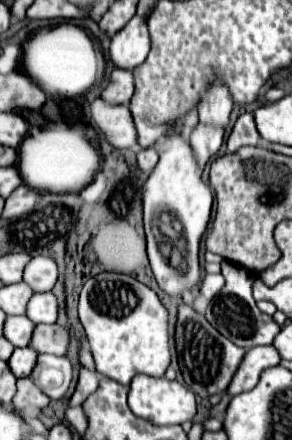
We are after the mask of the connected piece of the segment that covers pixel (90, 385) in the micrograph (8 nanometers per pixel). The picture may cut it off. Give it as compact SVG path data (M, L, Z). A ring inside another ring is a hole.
M81 366L79 370L79 380L77 380L77 386L75 386L75 392L69 400L69 406L79 406L85 402L85 398L97 390L97 384L99 384L99 378L93 370L87 370Z

